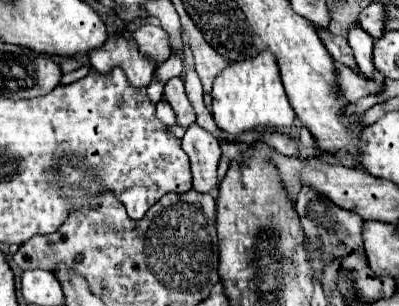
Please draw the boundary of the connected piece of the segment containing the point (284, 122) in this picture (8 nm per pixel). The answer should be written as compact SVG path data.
M265 50L257 56L241 62L231 62L213 82L213 118L215 124L231 134L249 132L257 126L273 126L283 134L289 134L293 128L295 112L287 100L287 94L281 84L281 74L277 68L275 56Z

